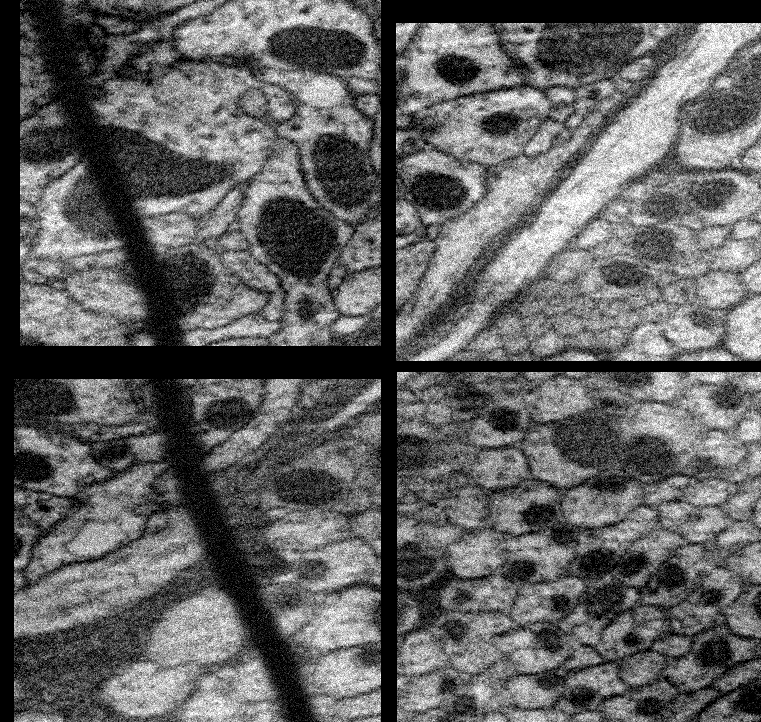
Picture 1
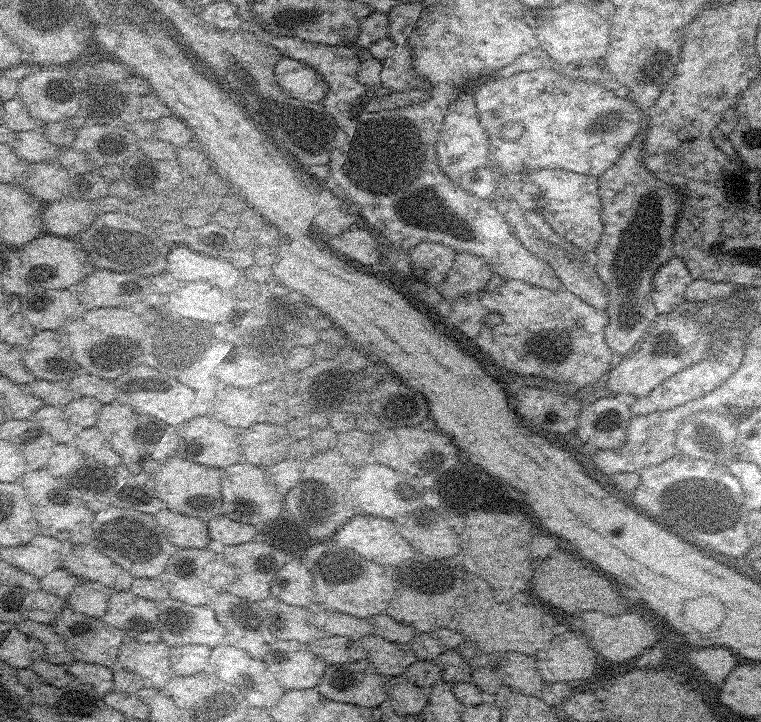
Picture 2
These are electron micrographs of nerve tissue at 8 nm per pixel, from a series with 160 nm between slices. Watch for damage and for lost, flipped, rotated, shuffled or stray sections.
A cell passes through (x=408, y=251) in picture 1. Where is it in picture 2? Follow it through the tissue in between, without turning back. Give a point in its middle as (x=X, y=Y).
(x=326, y=211)

